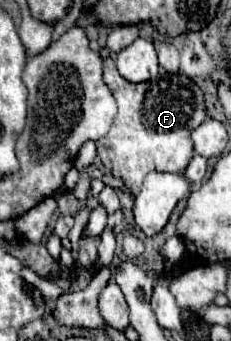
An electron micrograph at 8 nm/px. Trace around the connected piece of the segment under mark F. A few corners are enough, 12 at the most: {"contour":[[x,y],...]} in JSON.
{"contour":[[112,58],[118,114],[96,142],[138,194],[148,172],[182,174],[208,120],[184,74],[132,84]]}

